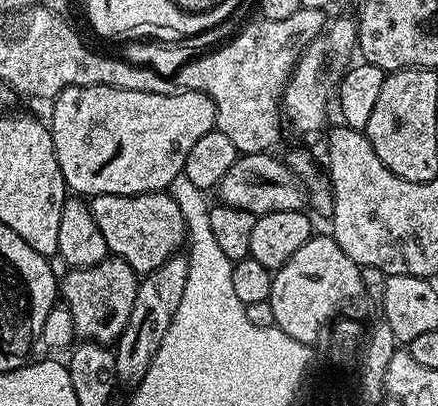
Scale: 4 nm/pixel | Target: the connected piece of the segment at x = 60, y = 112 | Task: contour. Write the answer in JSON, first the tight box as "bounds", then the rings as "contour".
{"bounds":[49,86,216,196],"contour":[[[70,86],[62,90],[50,103],[51,118],[49,129],[53,136],[53,152],[57,156],[57,164],[61,168],[61,176],[65,180],[68,191],[79,196],[94,196],[97,194],[157,194],[166,191],[173,184],[173,176],[183,173],[185,156],[205,136],[205,132],[216,129],[215,105],[209,96],[196,90],[179,90],[173,94],[154,94],[153,92],[129,92],[116,86]]]}

